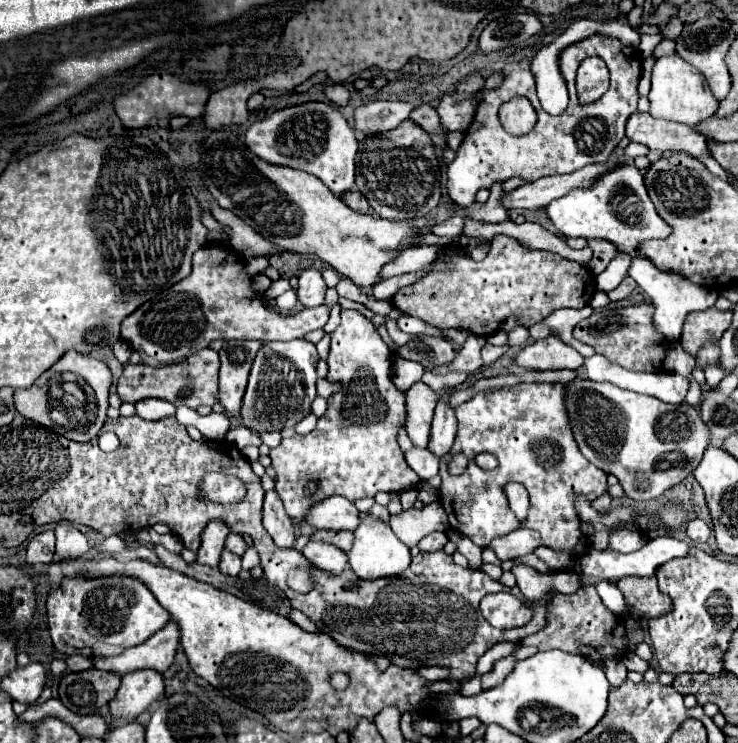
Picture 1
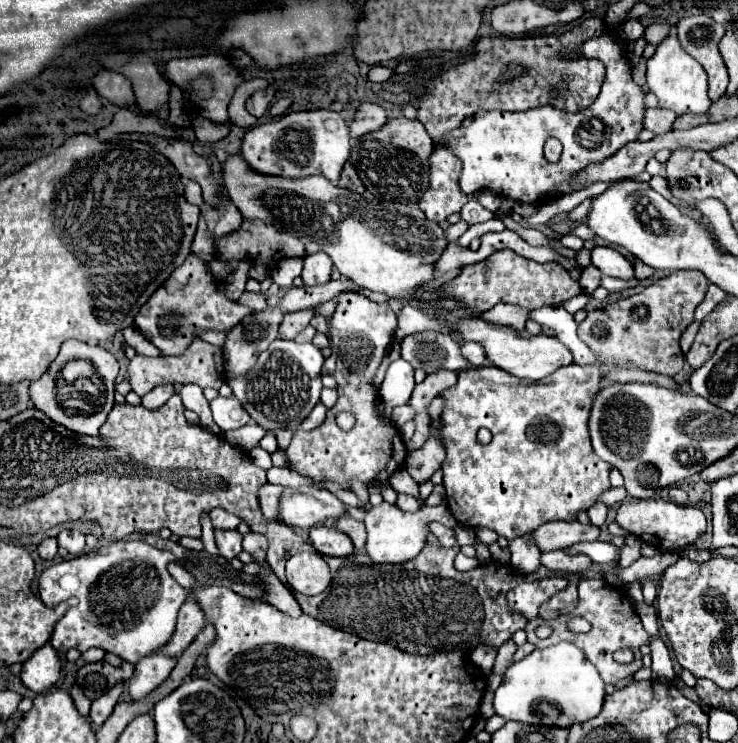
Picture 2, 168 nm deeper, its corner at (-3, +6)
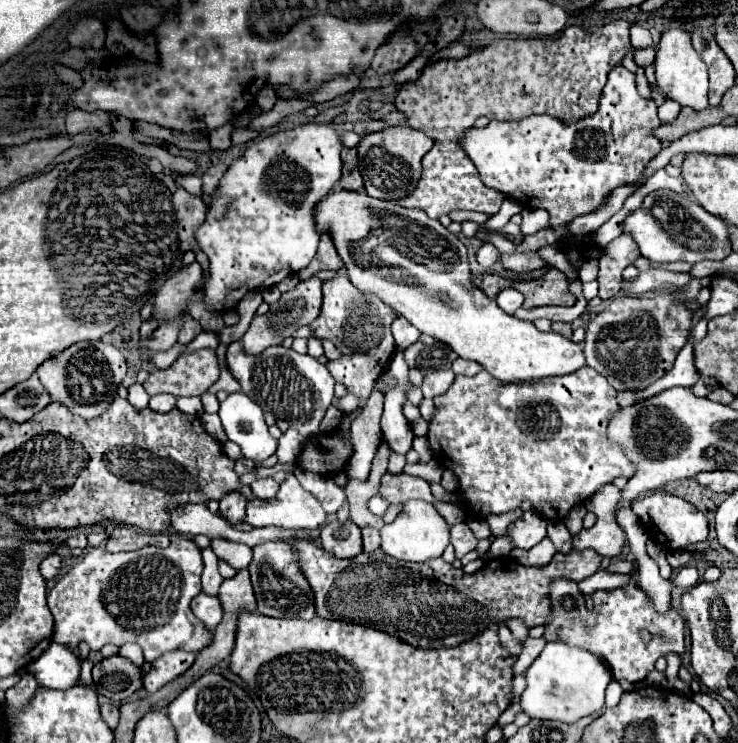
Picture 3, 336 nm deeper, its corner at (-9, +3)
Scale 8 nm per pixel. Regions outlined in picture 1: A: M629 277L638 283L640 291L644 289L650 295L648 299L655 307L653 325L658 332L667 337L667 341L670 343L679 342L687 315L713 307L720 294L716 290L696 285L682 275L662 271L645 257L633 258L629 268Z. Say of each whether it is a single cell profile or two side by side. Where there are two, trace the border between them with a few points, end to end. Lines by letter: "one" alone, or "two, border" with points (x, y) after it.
A: one

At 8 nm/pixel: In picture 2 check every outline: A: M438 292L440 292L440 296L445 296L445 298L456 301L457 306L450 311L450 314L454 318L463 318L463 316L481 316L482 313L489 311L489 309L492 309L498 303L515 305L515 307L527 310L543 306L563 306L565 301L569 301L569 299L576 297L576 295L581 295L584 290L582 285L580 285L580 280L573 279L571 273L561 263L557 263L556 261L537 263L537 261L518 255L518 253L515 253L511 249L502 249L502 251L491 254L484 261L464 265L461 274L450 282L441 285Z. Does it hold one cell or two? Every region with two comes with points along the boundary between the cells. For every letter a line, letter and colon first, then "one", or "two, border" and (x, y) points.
A: one

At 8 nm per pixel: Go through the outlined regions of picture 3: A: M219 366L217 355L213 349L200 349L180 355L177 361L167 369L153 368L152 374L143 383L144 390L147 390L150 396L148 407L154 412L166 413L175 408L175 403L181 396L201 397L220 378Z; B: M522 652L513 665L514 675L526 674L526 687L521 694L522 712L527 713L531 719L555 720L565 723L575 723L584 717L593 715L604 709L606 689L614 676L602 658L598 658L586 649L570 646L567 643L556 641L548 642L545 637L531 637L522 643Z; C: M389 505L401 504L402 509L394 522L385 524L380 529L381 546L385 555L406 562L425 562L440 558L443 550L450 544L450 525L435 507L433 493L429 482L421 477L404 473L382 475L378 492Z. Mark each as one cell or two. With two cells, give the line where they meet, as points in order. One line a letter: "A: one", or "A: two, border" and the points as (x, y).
A: two, border (150, 397), (157, 393), (170, 393), (176, 399)
B: two, border (548, 642), (525, 670), (525, 673)
C: two, border (433, 503), (415, 498), (406, 501), (402, 505)

